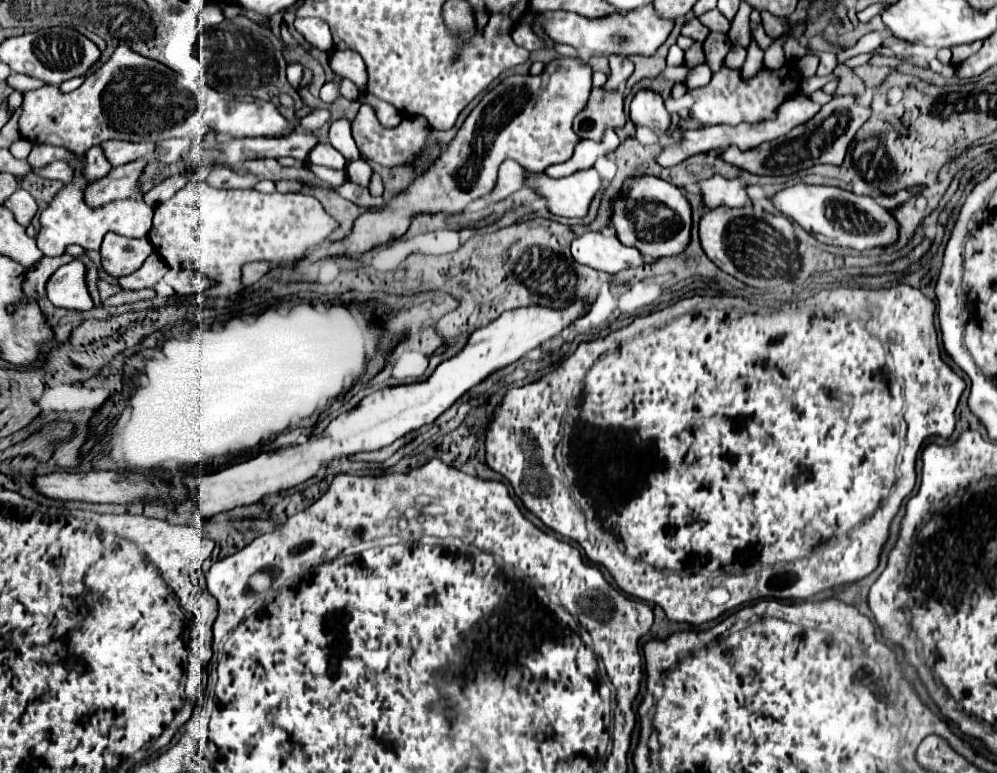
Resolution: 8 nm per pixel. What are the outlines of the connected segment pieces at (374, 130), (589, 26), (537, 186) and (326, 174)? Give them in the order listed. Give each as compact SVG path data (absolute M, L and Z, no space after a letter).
M361 104L359 114L351 124L351 132L357 142L359 152L365 158L379 162L383 166L395 166L395 164L407 162L415 154L415 150L419 150L423 146L423 140L427 138L427 132L431 132L431 128L429 128L427 120L423 120L423 118L405 118L397 128L385 128L379 124L375 108L369 104Z
M643 6L639 10L631 12L613 12L603 18L583 18L575 12L545 12L539 22L545 26L545 32L551 40L557 44L571 44L581 54L641 54L641 56L653 56L655 50L667 40L673 22L663 20L655 14L653 6Z
M581 170L567 178L553 180L541 174L529 174L527 188L537 190L547 202L555 216L563 218L585 218L589 204L601 188L601 176L597 170Z
M310 164L310 170L321 180L331 184L331 186L341 186L347 179L345 170L335 170L320 165Z

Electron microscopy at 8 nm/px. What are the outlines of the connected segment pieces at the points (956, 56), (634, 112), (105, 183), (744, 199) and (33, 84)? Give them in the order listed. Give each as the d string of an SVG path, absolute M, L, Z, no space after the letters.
M977 40L977 42L971 42L971 44L959 44L959 46L953 46L953 48L951 48L951 52L953 52L951 62L953 62L953 64L963 62L965 58L973 56L979 48L981 48L981 42L979 42L979 40Z
M641 90L631 102L631 120L635 126L647 126L657 136L665 136L671 126L671 114L667 112L663 98L657 92Z
M135 160L123 166L115 166L111 168L111 174L107 174L107 178L99 178L87 184L87 190L83 194L87 206L95 208L113 202L115 198L131 198L133 194L139 194L137 178L143 164L145 160Z
M713 176L709 180L701 182L701 190L703 190L703 202L705 208L713 210L713 208L743 208L751 202L745 184L739 178L727 180L723 176Z
M13 74L7 78L8 86L14 90L25 92L27 90L34 90L44 86L46 83L23 74Z

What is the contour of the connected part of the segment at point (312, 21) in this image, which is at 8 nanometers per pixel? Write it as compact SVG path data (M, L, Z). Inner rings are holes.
M297 18L295 28L297 28L297 32L303 34L303 38L311 46L315 46L319 50L325 50L325 52L333 48L331 30L327 28L327 22L323 22L321 18Z

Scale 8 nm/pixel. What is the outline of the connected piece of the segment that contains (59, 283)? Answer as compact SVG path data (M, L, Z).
M73 260L51 274L47 280L47 298L53 306L71 310L91 310L93 302L85 286L85 266Z

